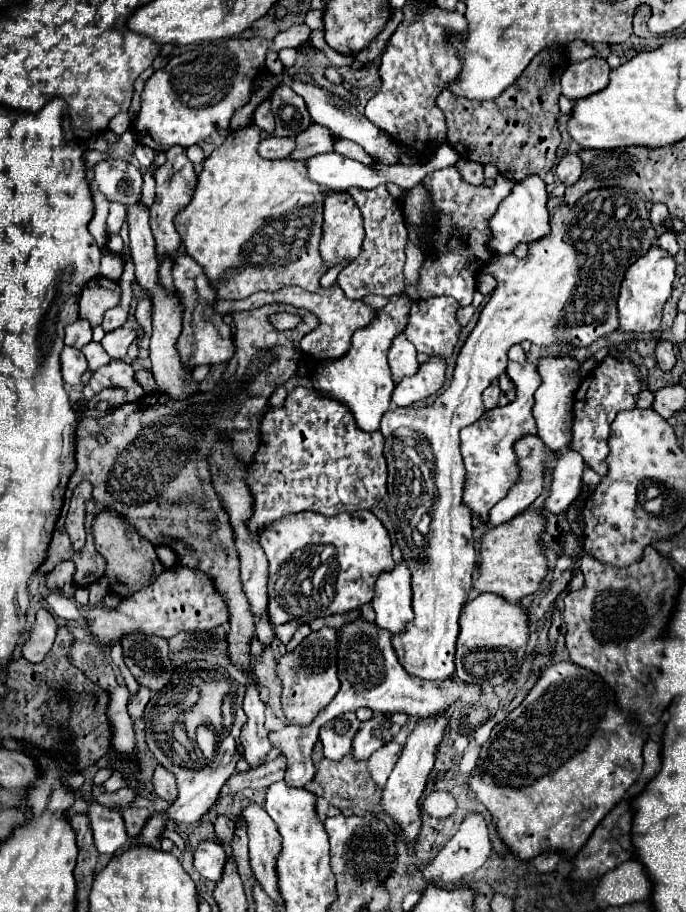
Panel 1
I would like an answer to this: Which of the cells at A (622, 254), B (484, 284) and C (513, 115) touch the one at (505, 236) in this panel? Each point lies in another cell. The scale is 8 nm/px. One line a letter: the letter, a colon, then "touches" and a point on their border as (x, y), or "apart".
A: touches (547, 235)
B: apart
C: touches (533, 175)

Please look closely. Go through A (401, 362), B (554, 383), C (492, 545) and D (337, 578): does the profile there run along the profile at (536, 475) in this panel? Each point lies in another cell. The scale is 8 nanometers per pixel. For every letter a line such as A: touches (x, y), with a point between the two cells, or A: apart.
A: apart
B: touches (547, 445)
C: touches (508, 520)
D: apart

